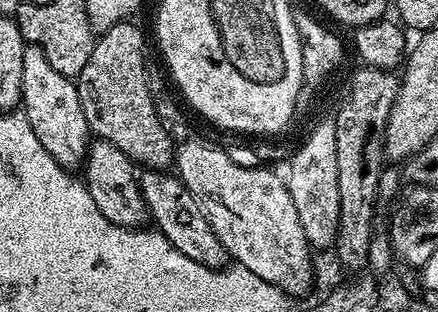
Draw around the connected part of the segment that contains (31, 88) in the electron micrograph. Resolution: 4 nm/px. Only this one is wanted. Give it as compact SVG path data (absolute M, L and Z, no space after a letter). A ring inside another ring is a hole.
M31 45L25 46L22 53L22 113L30 121L30 129L34 129L34 137L42 141L42 149L46 149L58 165L76 169L87 160L90 132L75 82L58 73L58 69L46 61L46 53Z

